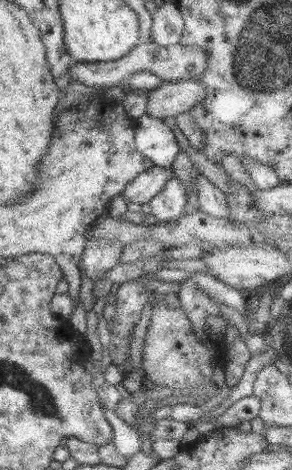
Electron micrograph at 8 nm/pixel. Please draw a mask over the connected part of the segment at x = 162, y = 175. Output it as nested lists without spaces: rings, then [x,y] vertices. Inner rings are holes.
[[[154,165],[132,180],[123,195],[127,202],[135,202],[146,209],[150,201],[164,191],[171,177],[174,176],[172,166],[158,167]]]

